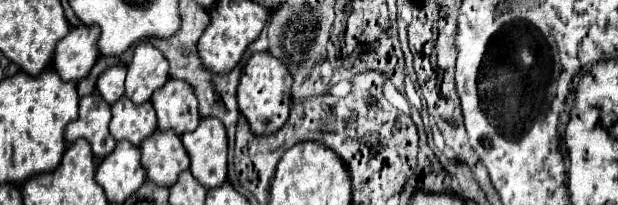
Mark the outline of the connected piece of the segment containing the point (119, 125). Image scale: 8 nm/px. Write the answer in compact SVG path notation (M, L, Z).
M122 97L112 105L110 135L116 141L130 141L140 147L140 143L156 129L156 111L152 103L136 105L128 97Z

